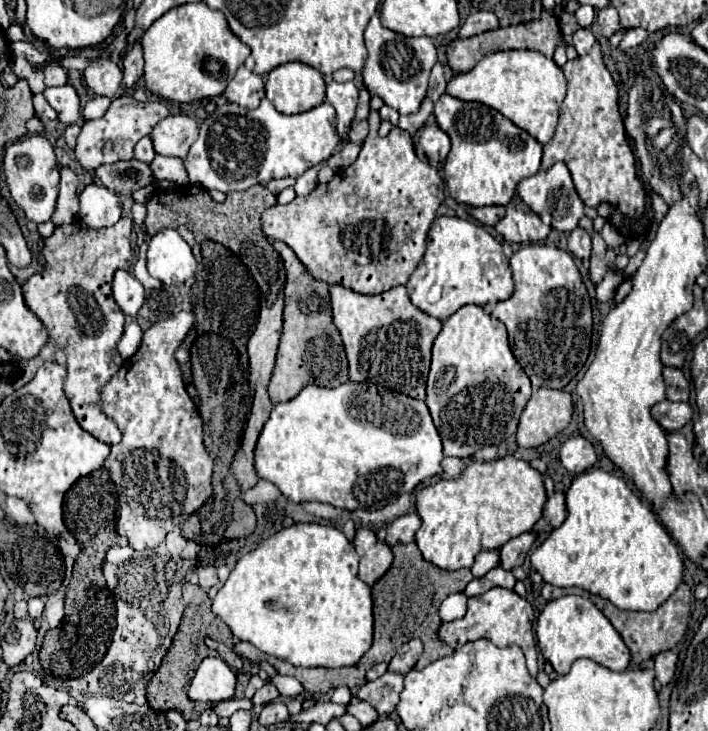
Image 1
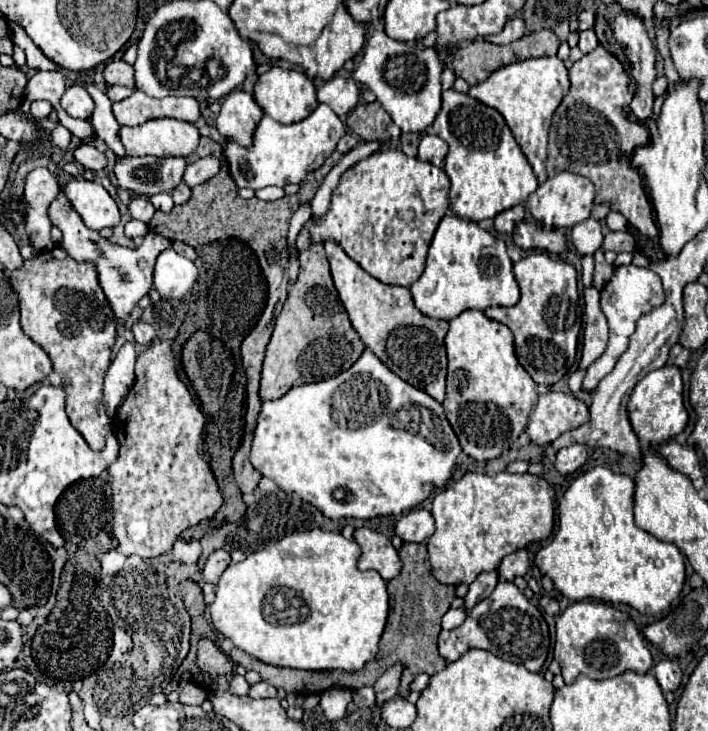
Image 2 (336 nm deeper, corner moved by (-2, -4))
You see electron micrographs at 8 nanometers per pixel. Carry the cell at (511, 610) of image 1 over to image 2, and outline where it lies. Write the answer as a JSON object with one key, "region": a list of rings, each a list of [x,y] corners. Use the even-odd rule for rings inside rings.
{"region":[[[501,581],[487,599],[467,611],[463,625],[451,631],[441,631],[439,635],[439,653],[447,661],[457,661],[473,647],[487,649],[505,661],[525,665],[529,671],[539,671],[549,653],[549,629],[541,611],[511,581]]]}

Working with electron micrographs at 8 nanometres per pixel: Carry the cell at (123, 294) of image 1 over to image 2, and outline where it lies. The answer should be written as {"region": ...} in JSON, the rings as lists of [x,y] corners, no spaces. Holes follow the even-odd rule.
{"region":[[[137,319],[137,321],[133,323],[131,331],[133,331],[133,335],[135,335],[135,341],[137,341],[139,345],[149,345],[149,343],[151,343],[151,339],[155,337],[155,331],[153,331],[153,327],[151,327],[149,323],[145,323],[143,319]]]}

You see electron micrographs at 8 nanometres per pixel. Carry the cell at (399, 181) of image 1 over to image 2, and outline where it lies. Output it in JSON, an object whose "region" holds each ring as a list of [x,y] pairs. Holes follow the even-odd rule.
{"region":[[[381,149],[369,159],[359,161],[341,175],[339,185],[333,189],[329,209],[321,217],[311,217],[303,227],[309,229],[313,243],[335,241],[353,261],[359,263],[371,277],[387,285],[411,287],[425,269],[427,249],[439,221],[449,209],[449,177],[433,163],[407,157],[397,149]]]}

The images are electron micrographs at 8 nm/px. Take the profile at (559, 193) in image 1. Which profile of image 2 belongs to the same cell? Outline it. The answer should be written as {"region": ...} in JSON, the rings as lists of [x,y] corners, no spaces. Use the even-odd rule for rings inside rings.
{"region":[[[563,171],[563,173],[555,175],[553,179],[547,179],[545,183],[541,183],[537,187],[537,191],[529,195],[527,207],[537,223],[543,225],[543,221],[545,221],[547,227],[571,229],[589,217],[589,213],[593,209],[593,199],[595,199],[595,187],[587,177]]]}

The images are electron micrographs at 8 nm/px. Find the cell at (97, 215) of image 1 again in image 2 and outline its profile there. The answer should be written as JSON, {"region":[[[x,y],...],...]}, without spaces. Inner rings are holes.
{"region":[[[79,177],[79,179],[71,179],[63,189],[73,209],[81,215],[81,219],[89,229],[101,231],[103,227],[119,225],[121,215],[117,203],[101,183]]]}

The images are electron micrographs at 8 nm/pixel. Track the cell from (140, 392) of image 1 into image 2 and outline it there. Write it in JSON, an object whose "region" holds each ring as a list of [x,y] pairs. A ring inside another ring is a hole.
{"region":[[[153,341],[139,357],[135,365],[135,383],[127,397],[119,405],[113,419],[113,433],[121,445],[119,457],[109,467],[109,485],[113,489],[113,537],[119,541],[117,551],[125,557],[137,553],[143,559],[167,553],[175,539],[199,521],[213,517],[223,503],[213,471],[205,459],[201,459],[197,445],[203,440],[205,415],[193,401],[187,385],[177,375],[177,361],[171,353],[171,341]]]}

